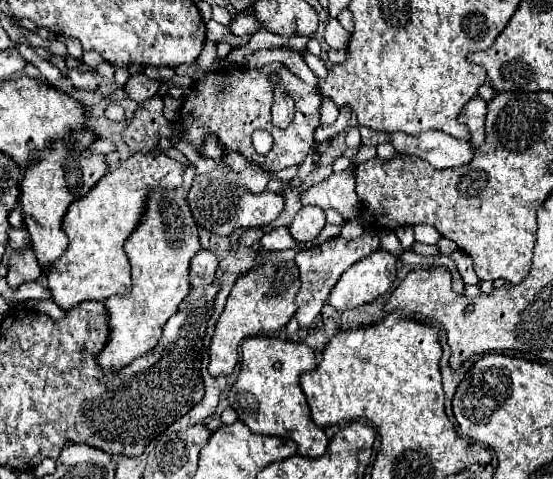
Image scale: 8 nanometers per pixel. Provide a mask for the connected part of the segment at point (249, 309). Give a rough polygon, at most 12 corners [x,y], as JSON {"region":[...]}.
{"region":[[265,261],[231,289],[209,373],[231,375],[245,337],[297,311],[295,261]]}

